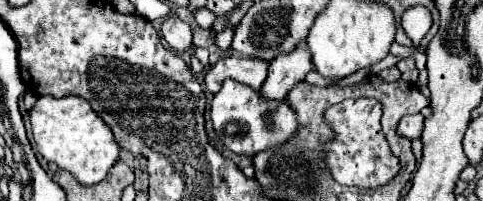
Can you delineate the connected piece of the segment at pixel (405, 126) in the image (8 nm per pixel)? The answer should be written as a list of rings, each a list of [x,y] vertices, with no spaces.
[[[415,113],[415,115],[405,115],[401,121],[399,121],[399,135],[407,137],[407,139],[417,139],[421,137],[421,131],[423,131],[423,121],[425,117],[421,113]]]

